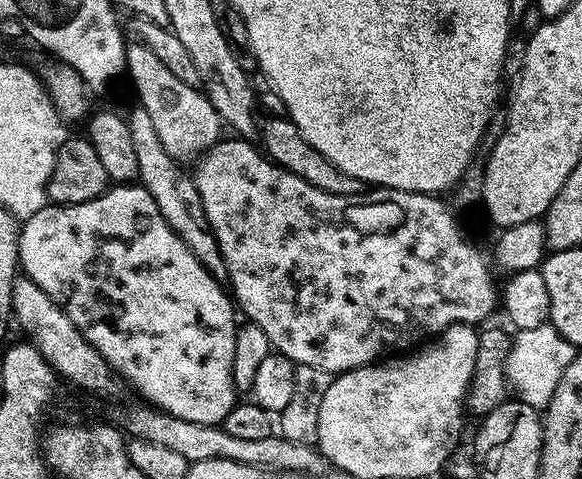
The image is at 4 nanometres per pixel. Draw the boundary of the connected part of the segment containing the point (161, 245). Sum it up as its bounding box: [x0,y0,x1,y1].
[18,185,236,426]

